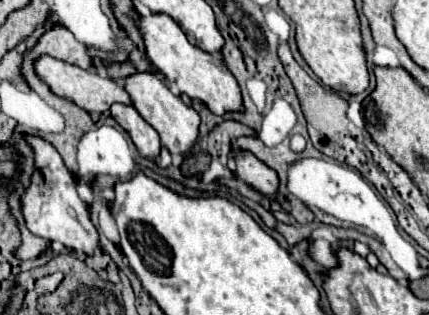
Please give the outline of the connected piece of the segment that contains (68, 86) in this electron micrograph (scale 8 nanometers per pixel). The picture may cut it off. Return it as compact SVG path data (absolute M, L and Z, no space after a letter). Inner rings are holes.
M43 56L37 64L35 64L35 70L39 72L39 76L51 86L51 90L59 96L67 96L69 100L73 100L77 106L85 108L89 114L107 114L111 104L115 102L121 102L121 104L133 104L131 102L131 96L127 94L127 90L113 82L113 80L107 80L107 78L101 78L97 74L91 74L83 68L77 68L77 66L71 66L71 64L65 64L65 62L59 62L55 58L49 58L49 56Z

